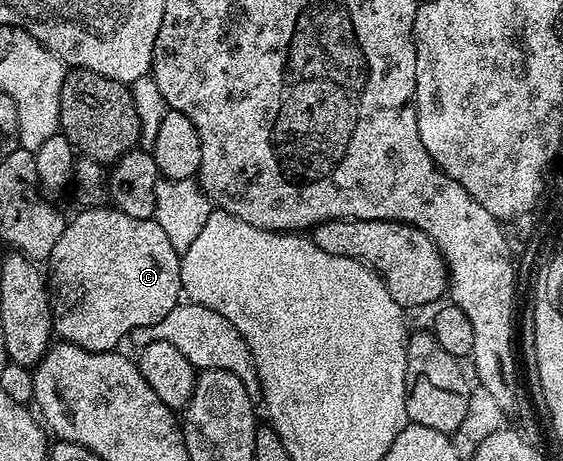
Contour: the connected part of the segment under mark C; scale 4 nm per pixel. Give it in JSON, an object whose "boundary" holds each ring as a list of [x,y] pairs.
{"boundary":[[[111,205],[81,209],[67,219],[46,266],[57,339],[86,352],[115,351],[134,329],[158,324],[182,301],[181,251],[170,244],[155,217],[134,220]]]}

